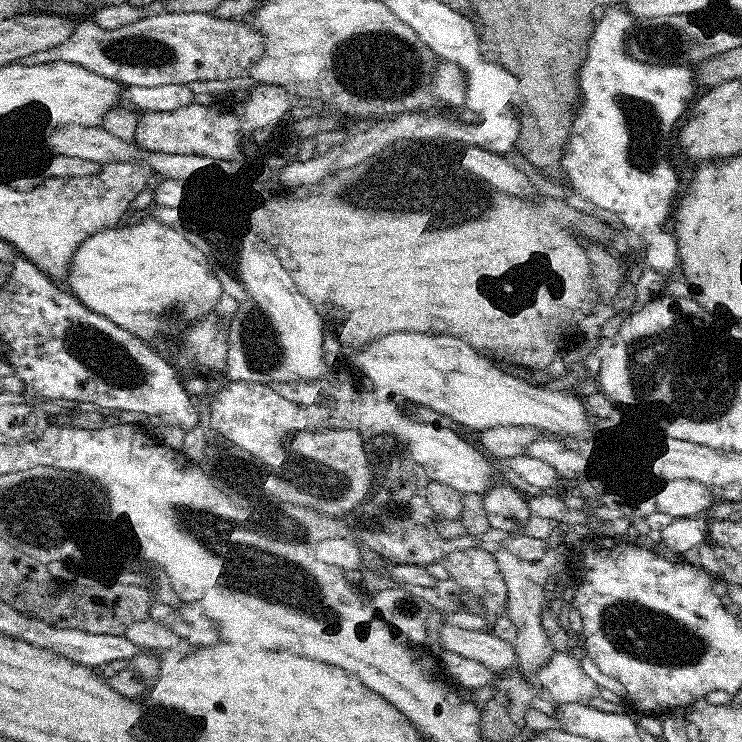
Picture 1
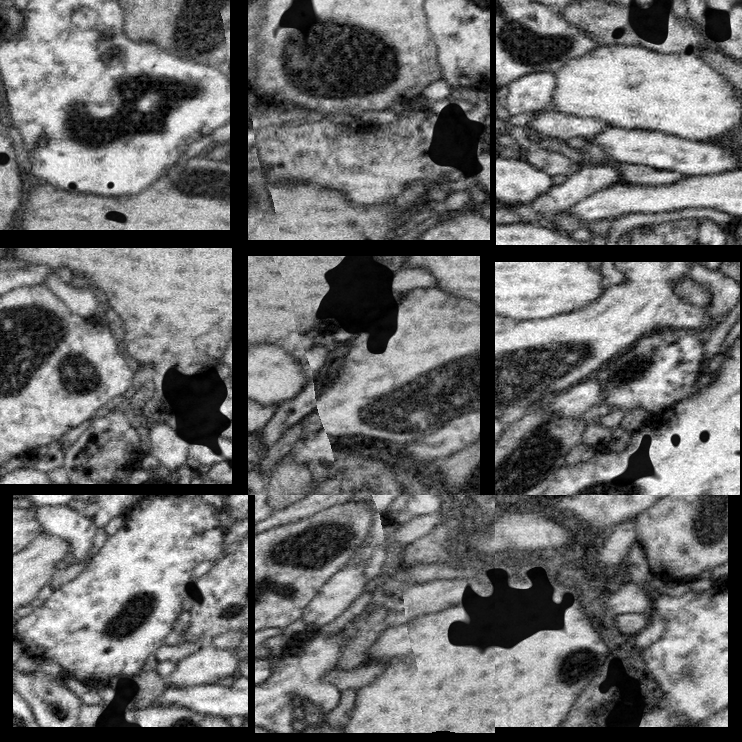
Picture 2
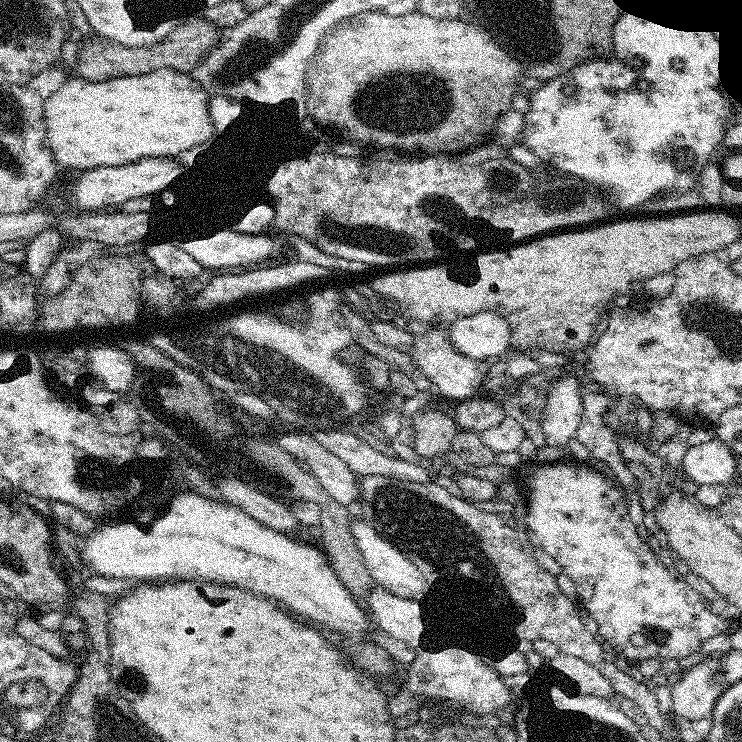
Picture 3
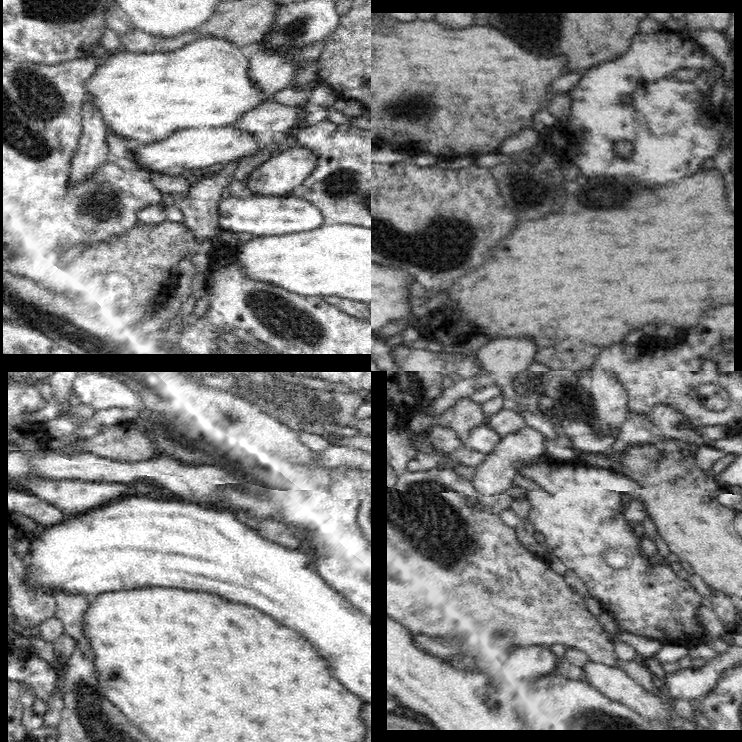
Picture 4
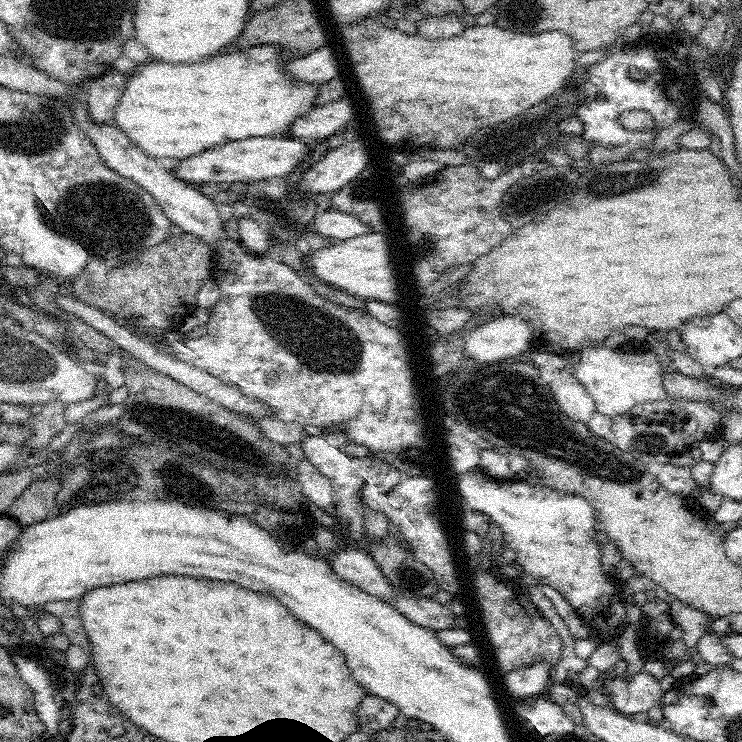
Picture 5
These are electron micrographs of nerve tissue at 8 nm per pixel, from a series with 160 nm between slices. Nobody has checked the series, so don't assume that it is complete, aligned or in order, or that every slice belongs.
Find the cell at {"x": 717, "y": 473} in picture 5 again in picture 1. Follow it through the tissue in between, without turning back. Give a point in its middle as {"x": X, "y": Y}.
{"x": 681, "y": 497}

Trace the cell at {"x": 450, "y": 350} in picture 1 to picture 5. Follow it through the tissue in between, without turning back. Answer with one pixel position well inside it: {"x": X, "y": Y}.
{"x": 502, "y": 339}

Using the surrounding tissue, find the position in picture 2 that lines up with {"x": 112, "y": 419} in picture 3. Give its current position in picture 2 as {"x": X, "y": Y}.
{"x": 619, "y": 444}

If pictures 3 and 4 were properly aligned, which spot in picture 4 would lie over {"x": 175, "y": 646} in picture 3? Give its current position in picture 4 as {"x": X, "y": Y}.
{"x": 166, "y": 649}

